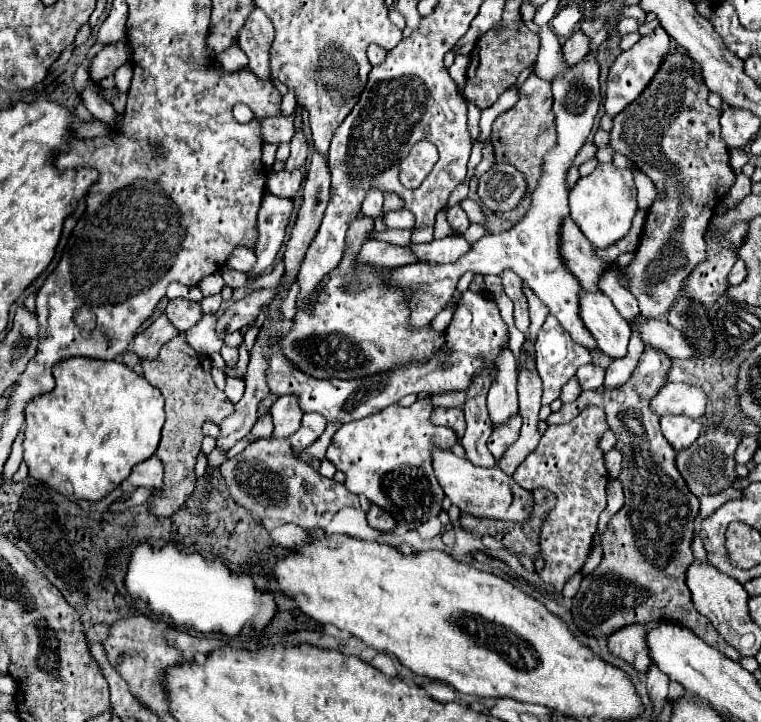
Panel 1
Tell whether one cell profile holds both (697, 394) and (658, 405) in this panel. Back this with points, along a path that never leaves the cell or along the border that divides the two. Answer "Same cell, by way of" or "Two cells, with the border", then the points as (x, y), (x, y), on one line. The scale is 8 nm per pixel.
Same cell, by way of (677, 404)

